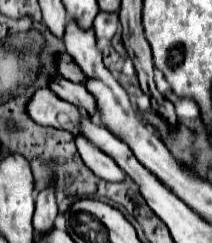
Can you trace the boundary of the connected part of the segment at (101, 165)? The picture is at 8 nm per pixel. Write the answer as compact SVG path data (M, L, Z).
M82 134L74 136L76 148L80 152L80 158L84 160L84 164L102 180L110 180L110 182L120 182L126 180L126 174L120 170L120 166L108 156L104 154L100 148L96 148L88 138L84 138Z

